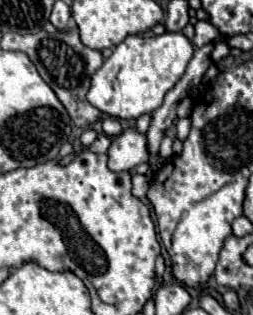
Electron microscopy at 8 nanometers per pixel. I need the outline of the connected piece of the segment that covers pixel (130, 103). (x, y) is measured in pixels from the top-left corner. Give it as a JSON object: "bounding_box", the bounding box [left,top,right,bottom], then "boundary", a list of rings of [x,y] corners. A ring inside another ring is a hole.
{"bounding_box":[87,33,193,119],"boundary":[[[163,33],[157,37],[129,35],[93,75],[87,101],[117,119],[137,119],[143,113],[153,113],[163,103],[165,93],[181,79],[191,57],[193,45],[183,33]]]}

